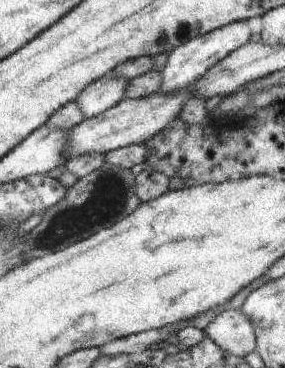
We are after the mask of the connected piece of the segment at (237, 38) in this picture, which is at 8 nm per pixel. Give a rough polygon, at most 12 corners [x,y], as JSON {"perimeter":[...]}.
{"perimeter":[[248,21],[198,35],[168,53],[158,93],[187,87],[249,42]]}

